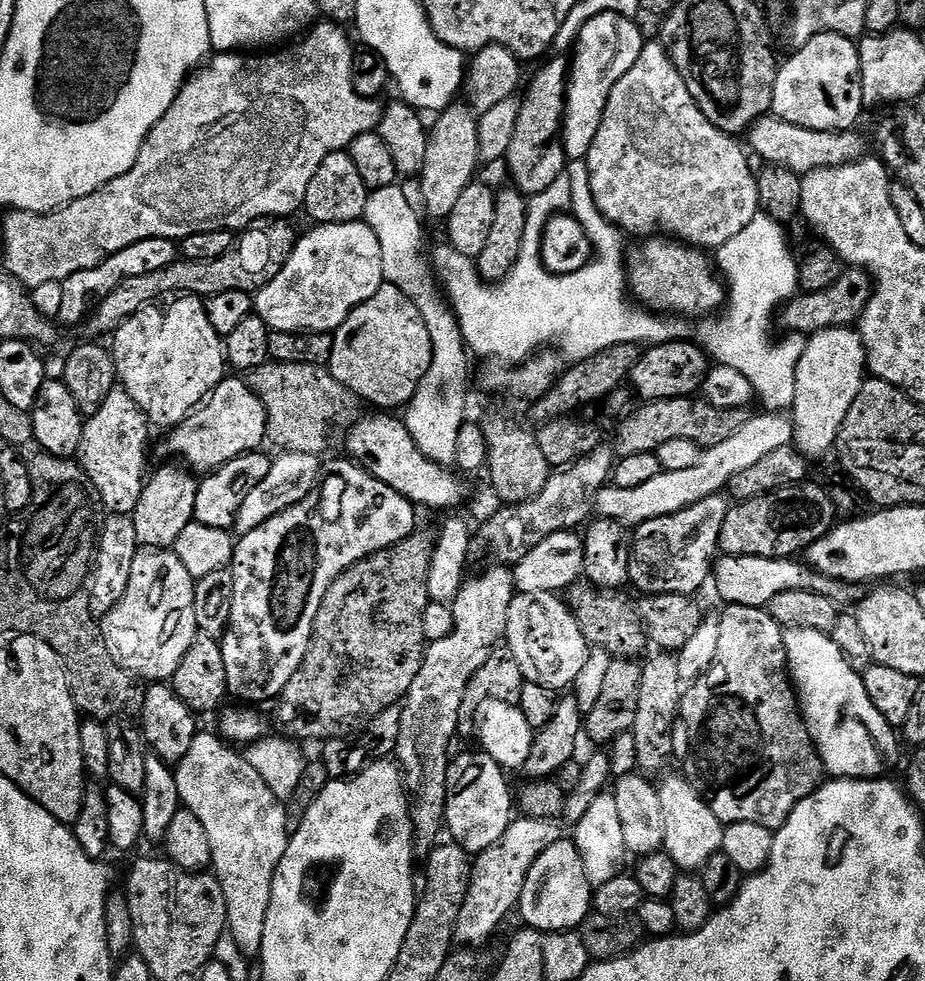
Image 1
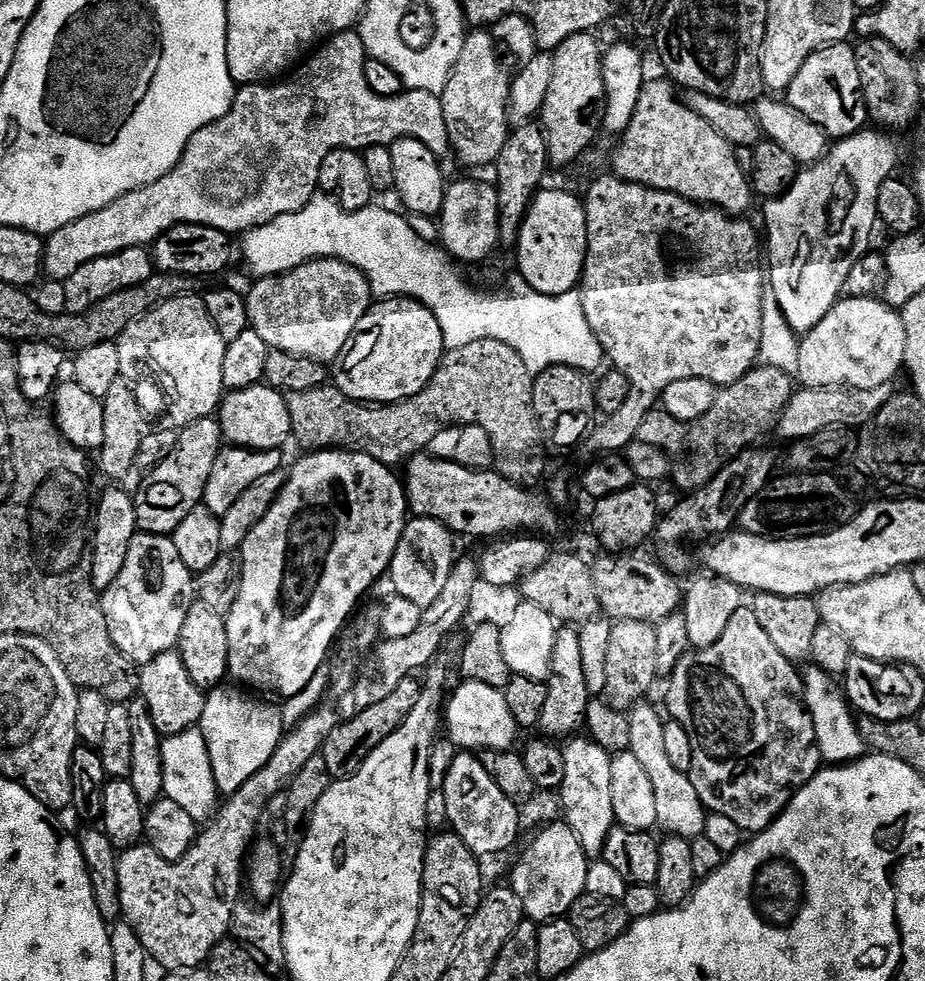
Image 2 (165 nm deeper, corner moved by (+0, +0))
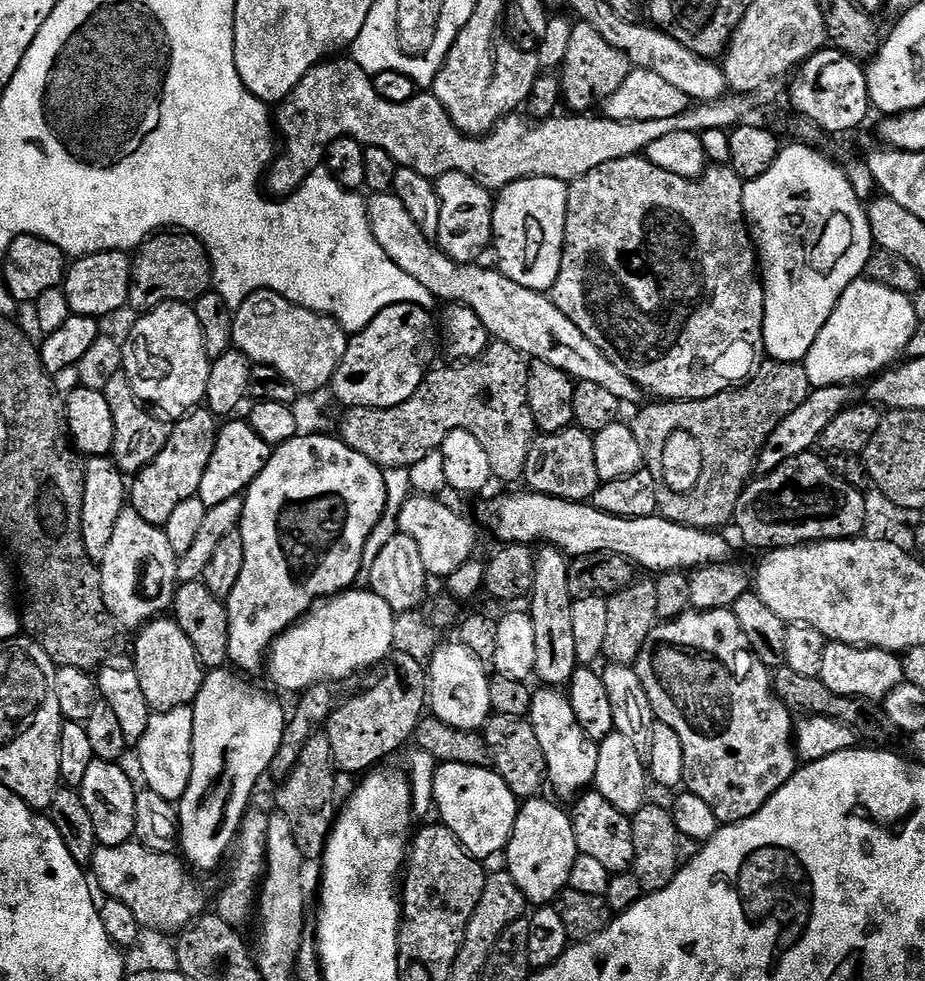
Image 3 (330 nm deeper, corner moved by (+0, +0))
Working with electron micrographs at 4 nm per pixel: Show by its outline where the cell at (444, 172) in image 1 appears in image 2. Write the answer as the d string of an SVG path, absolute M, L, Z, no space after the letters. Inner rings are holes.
M469 31L462 41L462 54L458 54L458 62L454 62L454 70L439 98L446 118L451 155L456 155L468 168L484 168L487 164L488 167L495 165L498 154L502 154L502 146L506 146L510 131L510 76L504 73L505 65L498 55L496 43L492 41L491 31Z

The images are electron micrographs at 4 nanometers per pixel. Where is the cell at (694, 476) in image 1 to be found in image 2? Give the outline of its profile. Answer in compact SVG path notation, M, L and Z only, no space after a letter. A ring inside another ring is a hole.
M883 384L873 388L849 388L841 386L838 388L806 388L801 387L793 391L786 410L780 415L778 421L778 433L787 442L805 440L814 434L824 432L828 428L851 428L853 430L863 429L872 423L872 419L890 402L894 395L892 384Z

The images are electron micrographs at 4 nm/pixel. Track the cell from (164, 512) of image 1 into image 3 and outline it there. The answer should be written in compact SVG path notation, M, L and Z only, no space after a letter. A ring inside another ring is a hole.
M201 406L181 416L171 425L172 433L158 458L150 462L138 473L135 473L130 484L130 506L146 518L146 522L163 525L174 514L182 502L197 495L202 486L202 474L206 474L206 465L210 462L210 454L216 449L218 431L217 417Z

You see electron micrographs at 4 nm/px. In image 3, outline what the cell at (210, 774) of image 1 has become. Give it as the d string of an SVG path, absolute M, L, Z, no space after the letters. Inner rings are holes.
M191 707L175 708L169 712L149 715L146 734L142 734L138 745L140 772L144 775L147 791L162 794L162 798L173 802L186 794L186 786L192 773L192 739L194 738L194 714Z

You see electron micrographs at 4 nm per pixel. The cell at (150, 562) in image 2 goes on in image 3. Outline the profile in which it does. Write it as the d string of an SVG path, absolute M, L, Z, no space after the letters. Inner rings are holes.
M131 506L118 514L110 546L98 567L104 601L121 628L139 630L171 609L178 587L179 565L174 546L170 546L170 538L166 538L161 525L146 522Z

